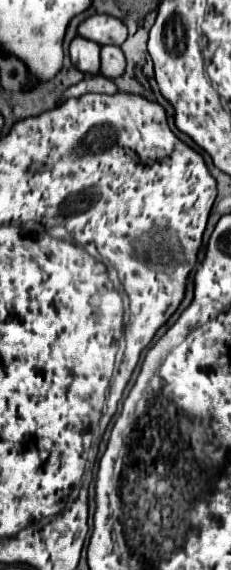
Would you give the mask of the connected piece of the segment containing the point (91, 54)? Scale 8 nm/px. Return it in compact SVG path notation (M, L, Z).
M75 37L69 45L69 55L71 55L71 63L83 71L83 73L91 73L97 75L99 73L99 63L101 63L101 47L95 41L83 39L83 37Z

